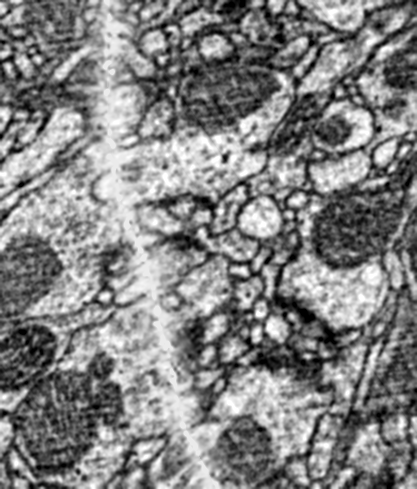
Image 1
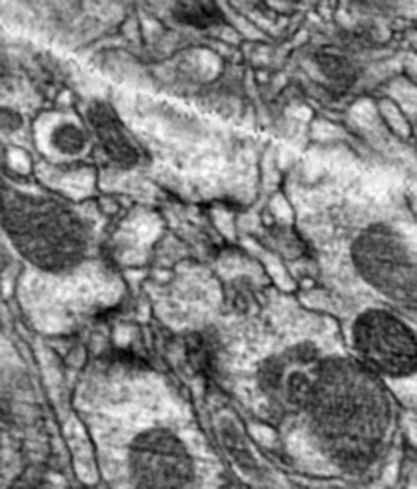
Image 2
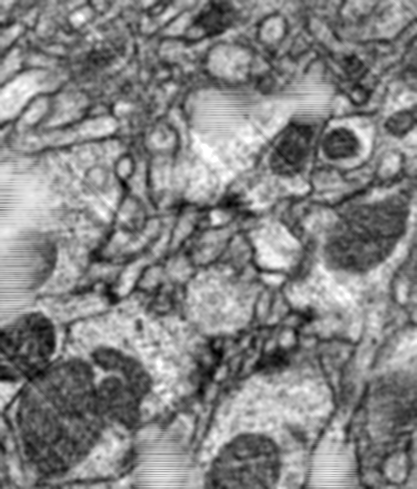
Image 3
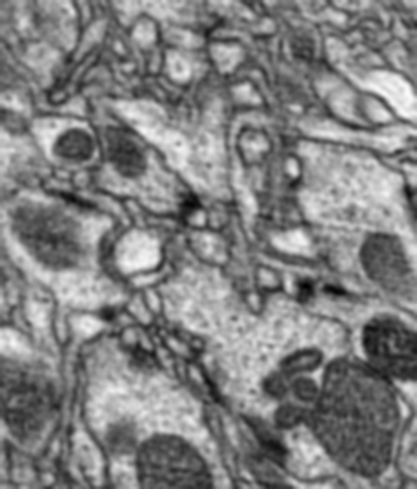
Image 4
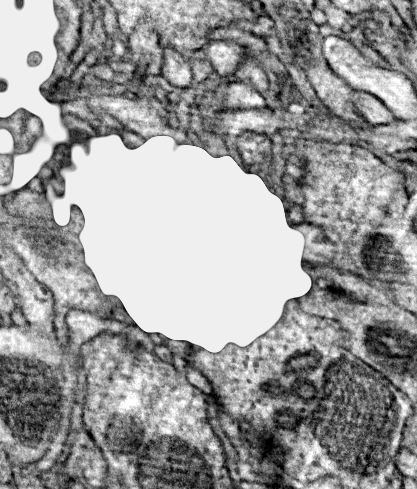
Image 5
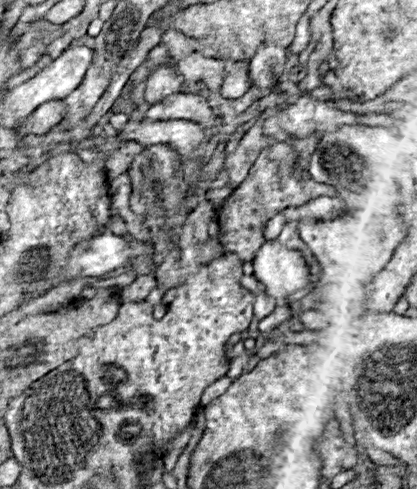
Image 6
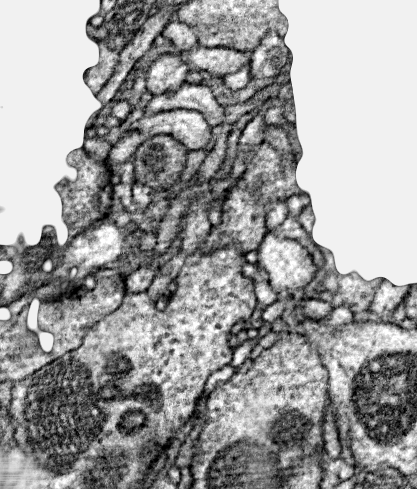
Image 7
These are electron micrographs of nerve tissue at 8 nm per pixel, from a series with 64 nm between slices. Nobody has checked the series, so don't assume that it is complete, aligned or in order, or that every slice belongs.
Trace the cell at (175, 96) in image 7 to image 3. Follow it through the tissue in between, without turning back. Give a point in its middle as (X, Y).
(165, 92)

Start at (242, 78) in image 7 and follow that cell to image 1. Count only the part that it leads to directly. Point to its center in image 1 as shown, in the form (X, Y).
(213, 47)

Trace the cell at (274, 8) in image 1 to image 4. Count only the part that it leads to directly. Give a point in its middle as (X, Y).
(144, 35)

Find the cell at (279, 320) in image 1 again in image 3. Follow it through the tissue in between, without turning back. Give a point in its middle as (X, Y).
(287, 338)

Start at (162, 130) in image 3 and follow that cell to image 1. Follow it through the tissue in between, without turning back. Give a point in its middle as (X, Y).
(159, 121)

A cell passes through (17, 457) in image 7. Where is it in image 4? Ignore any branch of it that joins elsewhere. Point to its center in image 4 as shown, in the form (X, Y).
(414, 468)

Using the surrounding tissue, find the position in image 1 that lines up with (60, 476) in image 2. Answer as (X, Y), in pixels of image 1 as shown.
(344, 470)

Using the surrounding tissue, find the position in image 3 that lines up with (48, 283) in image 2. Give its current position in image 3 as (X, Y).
(359, 287)

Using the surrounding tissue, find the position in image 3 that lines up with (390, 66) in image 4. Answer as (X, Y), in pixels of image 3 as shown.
(26, 66)

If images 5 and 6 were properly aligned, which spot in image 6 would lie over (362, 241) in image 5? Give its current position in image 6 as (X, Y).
(51, 251)

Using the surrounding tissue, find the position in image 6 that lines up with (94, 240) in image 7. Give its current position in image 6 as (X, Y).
(91, 250)

